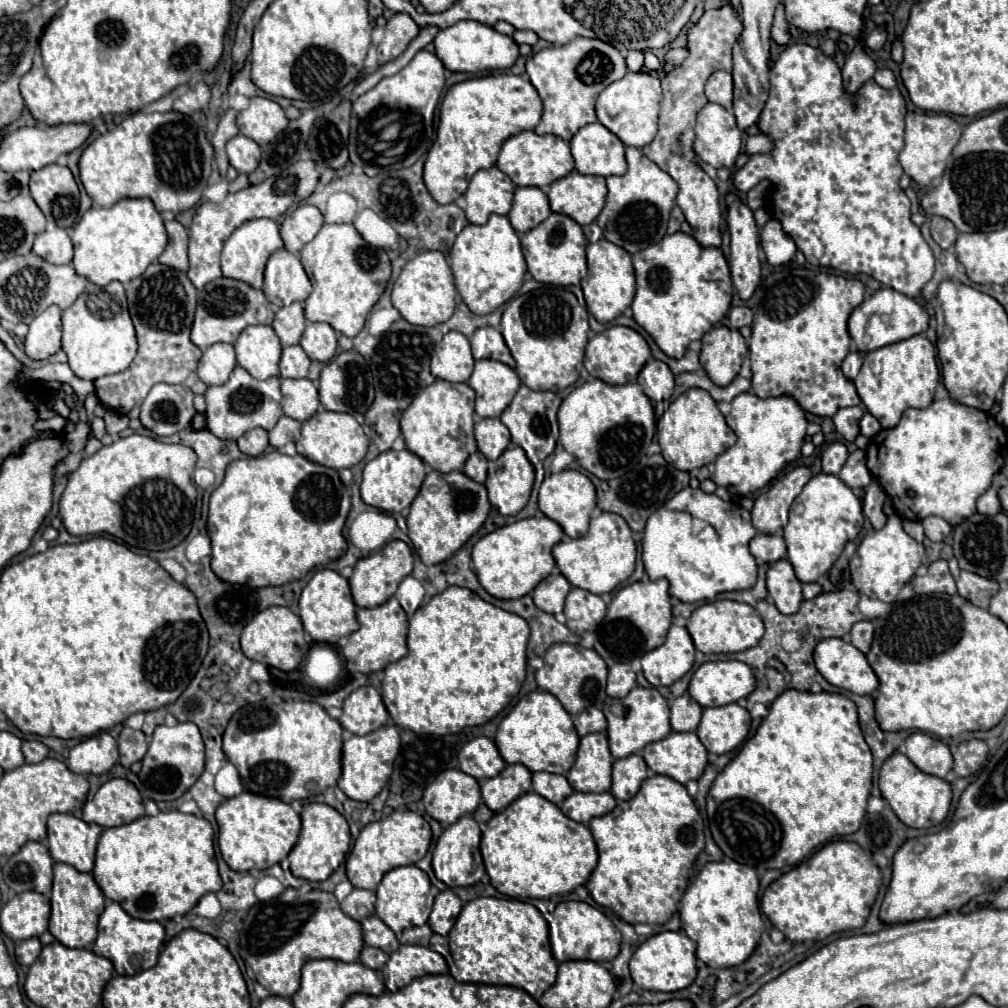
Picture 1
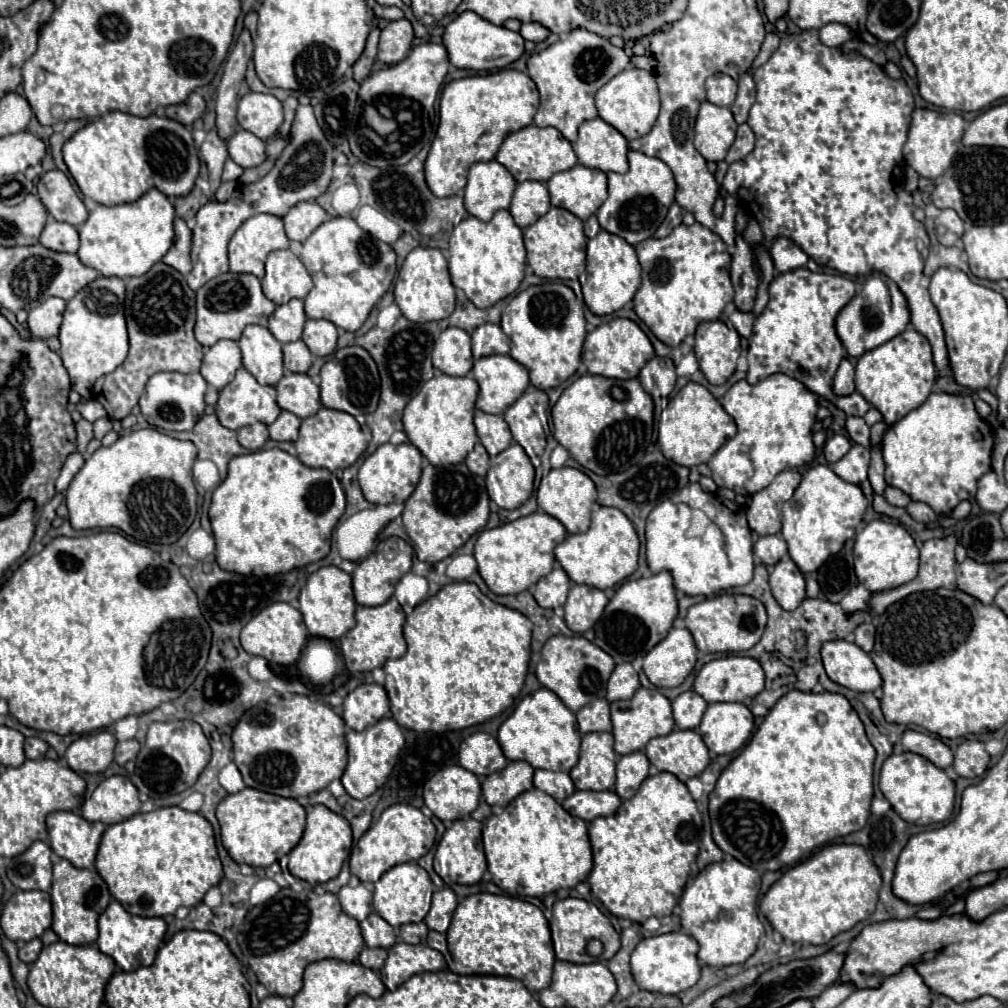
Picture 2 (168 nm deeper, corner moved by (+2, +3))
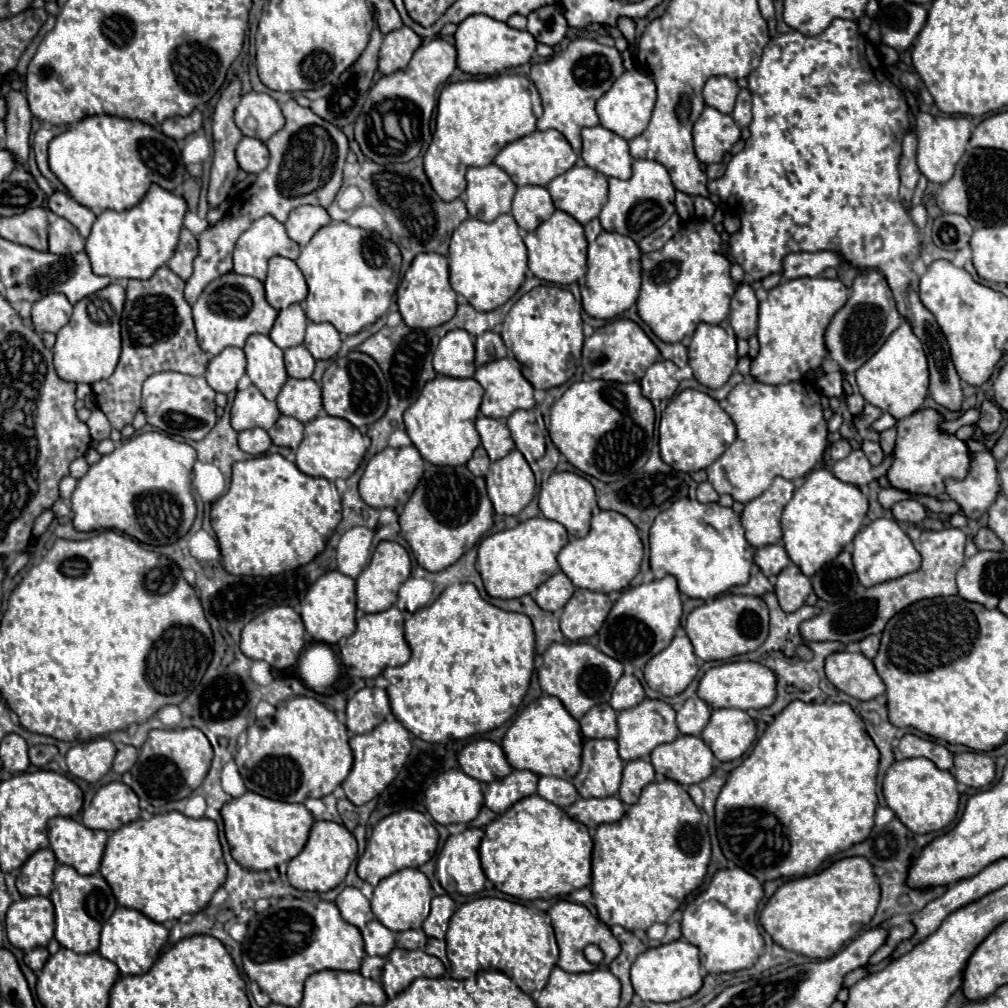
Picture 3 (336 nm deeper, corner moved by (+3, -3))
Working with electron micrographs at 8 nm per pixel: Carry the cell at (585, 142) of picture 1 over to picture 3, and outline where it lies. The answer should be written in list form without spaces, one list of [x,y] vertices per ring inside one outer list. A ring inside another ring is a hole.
[[[602,125],[582,131],[582,159],[588,167],[606,177],[628,179],[632,175],[628,141]]]

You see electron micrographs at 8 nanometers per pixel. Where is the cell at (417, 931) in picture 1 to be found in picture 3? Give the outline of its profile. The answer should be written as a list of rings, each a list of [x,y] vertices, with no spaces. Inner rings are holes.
[[[402,931],[402,933],[396,933],[396,947],[402,947],[402,949],[424,949],[426,946],[426,935],[424,931]]]

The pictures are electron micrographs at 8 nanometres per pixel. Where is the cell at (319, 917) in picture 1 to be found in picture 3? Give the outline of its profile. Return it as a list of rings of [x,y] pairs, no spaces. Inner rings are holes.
[[[292,895],[278,899],[276,905],[248,923],[248,935],[242,943],[242,967],[260,989],[286,1007],[298,1007],[306,977],[322,969],[358,971],[364,959],[364,941],[360,931],[346,923],[338,907],[330,901],[308,903]]]

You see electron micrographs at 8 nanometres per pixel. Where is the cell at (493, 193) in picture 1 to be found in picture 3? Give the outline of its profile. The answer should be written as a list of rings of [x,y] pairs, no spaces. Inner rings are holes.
[[[494,163],[472,167],[466,173],[466,209],[478,221],[494,221],[500,213],[510,213],[516,193],[512,179]]]

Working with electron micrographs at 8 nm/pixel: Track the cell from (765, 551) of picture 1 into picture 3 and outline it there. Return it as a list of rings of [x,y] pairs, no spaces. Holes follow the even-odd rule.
[[[774,543],[774,545],[766,545],[766,547],[756,549],[754,561],[756,561],[756,565],[762,569],[762,573],[766,577],[778,575],[784,567],[790,565],[790,557],[786,555],[784,545],[780,545],[780,543]]]

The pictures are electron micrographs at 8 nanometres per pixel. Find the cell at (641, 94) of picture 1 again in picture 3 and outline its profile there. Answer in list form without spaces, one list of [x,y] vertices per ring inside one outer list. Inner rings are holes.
[[[626,71],[622,77],[618,77],[614,81],[614,85],[610,87],[608,93],[604,93],[598,101],[596,101],[596,113],[600,117],[600,125],[614,131],[616,135],[624,137],[626,141],[638,137],[650,123],[652,117],[652,109],[656,103],[656,85],[654,81],[640,73],[640,71]]]

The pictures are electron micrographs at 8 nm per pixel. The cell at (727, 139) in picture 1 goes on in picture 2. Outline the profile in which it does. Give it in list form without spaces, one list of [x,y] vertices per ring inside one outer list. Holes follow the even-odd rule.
[[[705,101],[695,121],[695,149],[705,161],[723,161],[735,141],[737,123],[729,107],[717,107]]]

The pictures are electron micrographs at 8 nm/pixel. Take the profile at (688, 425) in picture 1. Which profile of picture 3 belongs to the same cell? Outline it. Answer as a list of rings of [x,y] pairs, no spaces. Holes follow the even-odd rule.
[[[684,389],[678,393],[678,397],[668,403],[660,419],[660,457],[664,463],[684,473],[710,467],[712,461],[716,461],[734,439],[736,427],[726,411],[718,405],[716,399],[696,389]]]

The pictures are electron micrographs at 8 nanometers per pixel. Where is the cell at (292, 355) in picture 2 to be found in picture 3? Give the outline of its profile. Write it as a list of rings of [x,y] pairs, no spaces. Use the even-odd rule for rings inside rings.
[[[304,345],[286,349],[284,361],[286,361],[288,377],[294,377],[294,379],[308,379],[314,371],[314,363],[316,363]]]

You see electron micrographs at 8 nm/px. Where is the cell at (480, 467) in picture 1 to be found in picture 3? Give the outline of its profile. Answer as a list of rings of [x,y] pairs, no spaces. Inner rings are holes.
[[[478,447],[472,455],[472,459],[468,461],[468,469],[476,475],[476,477],[484,477],[488,473],[488,467],[490,467],[490,459],[484,451],[484,447]]]

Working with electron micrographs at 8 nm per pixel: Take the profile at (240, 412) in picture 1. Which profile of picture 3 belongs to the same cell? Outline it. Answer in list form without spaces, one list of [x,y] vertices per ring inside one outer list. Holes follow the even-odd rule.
[[[254,385],[240,389],[234,397],[230,409],[230,423],[236,431],[244,429],[270,429],[280,417],[280,411],[274,401],[268,401]]]

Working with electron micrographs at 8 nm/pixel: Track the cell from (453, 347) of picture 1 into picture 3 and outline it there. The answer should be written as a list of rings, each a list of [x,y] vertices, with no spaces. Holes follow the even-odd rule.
[[[454,329],[440,339],[436,347],[436,373],[448,377],[472,377],[474,367],[474,339],[462,331]]]

